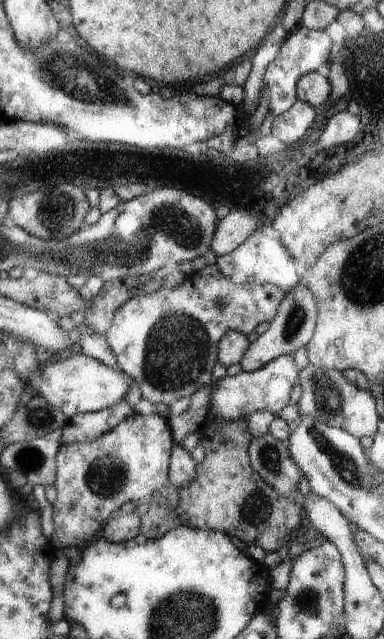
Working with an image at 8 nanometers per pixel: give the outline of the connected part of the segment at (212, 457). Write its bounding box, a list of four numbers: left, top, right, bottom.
[175,416,304,553]

